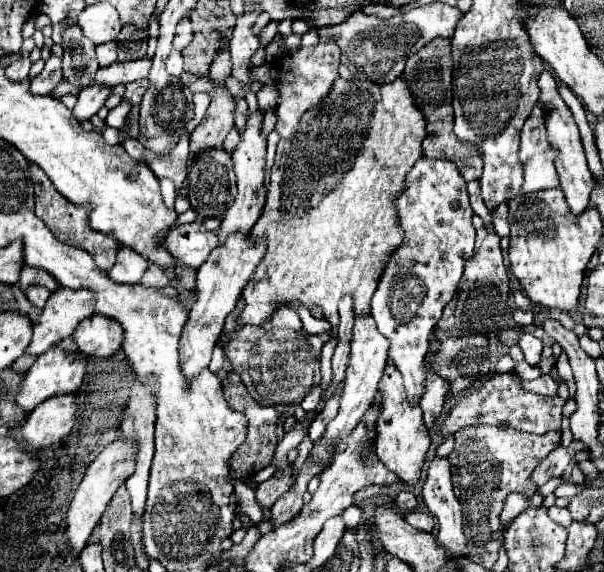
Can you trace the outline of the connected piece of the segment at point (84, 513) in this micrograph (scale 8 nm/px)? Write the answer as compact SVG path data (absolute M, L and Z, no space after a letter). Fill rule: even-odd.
M117 438L115 442L105 446L103 452L87 468L85 478L81 480L79 488L75 490L71 508L67 512L67 532L65 532L65 536L67 536L69 546L73 548L73 556L77 556L85 548L93 528L99 524L99 520L101 520L105 508L109 506L113 494L119 490L121 484L125 484L129 474L133 474L135 458L137 458L137 442L133 442L133 438Z

